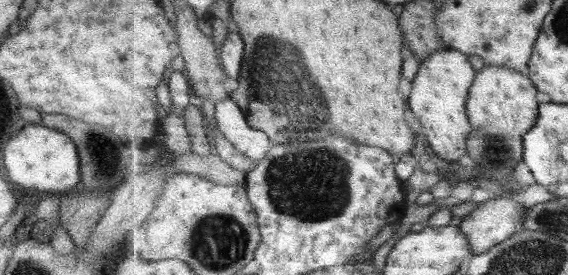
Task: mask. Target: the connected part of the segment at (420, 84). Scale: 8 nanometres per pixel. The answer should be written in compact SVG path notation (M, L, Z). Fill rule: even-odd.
M442 49L421 63L419 76L413 82L413 96L409 106L417 114L432 152L451 165L468 154L467 136L473 132L468 114L468 98L478 70L469 62L469 56L453 49Z

